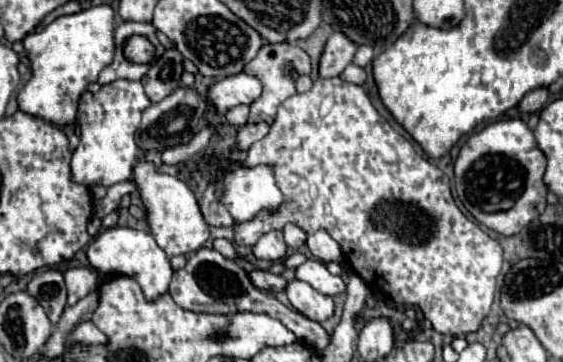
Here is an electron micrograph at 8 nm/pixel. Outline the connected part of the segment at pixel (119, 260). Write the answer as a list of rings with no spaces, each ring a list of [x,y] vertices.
[[[130,227],[106,229],[94,243],[88,245],[88,261],[98,273],[122,273],[134,277],[140,283],[146,299],[156,299],[158,295],[164,295],[172,277],[170,259],[158,247],[152,234]]]

